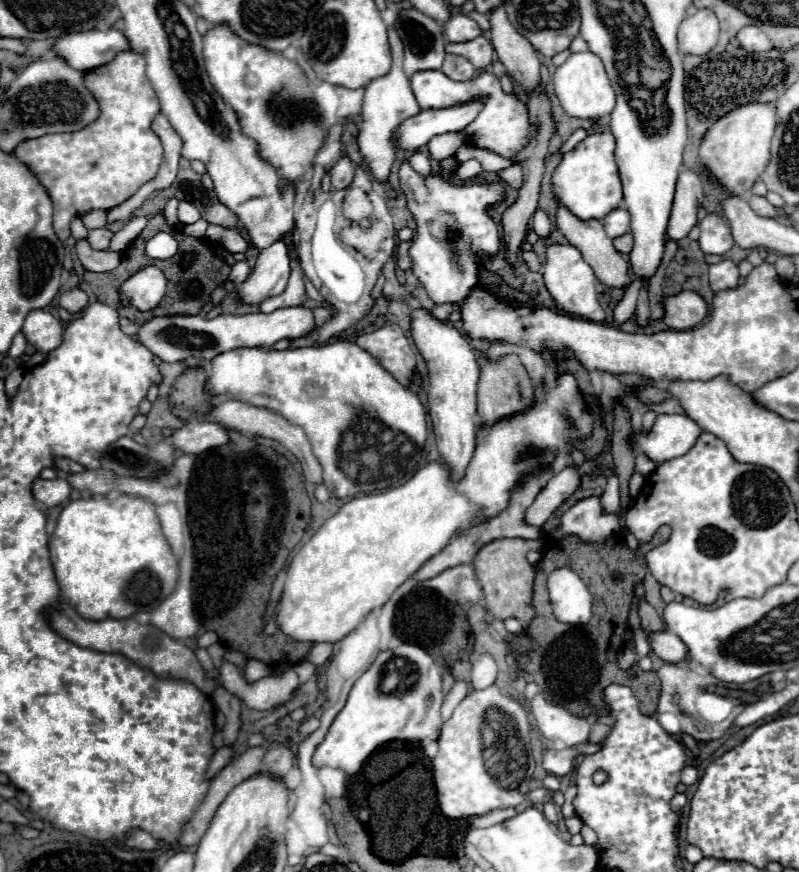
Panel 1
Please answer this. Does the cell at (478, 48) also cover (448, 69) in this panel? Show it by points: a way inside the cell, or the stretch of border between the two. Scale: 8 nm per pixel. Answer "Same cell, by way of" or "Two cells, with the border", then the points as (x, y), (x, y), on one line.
Two cells, with the border (447, 53), (463, 56), (464, 58), (466, 58), (466, 60), (470, 61), (470, 64), (474, 65), (474, 68), (477, 69), (478, 72)

